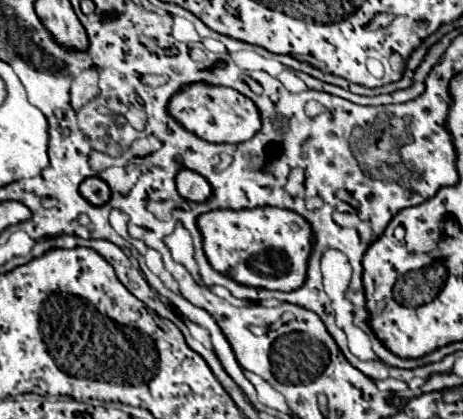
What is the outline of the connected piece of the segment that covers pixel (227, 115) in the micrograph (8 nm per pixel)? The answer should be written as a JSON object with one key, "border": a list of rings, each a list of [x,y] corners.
{"border":[[[206,83],[188,85],[170,99],[168,109],[170,109],[170,115],[180,125],[184,125],[188,131],[196,133],[198,137],[210,143],[242,143],[252,139],[262,127],[260,111],[252,103],[252,99],[244,97],[242,93],[230,87],[220,87],[220,85],[218,87],[212,87]]]}

